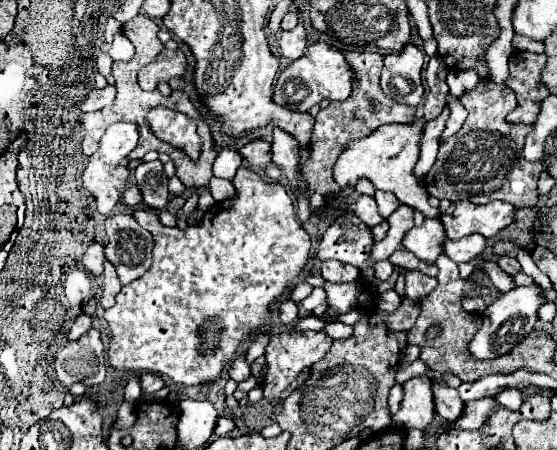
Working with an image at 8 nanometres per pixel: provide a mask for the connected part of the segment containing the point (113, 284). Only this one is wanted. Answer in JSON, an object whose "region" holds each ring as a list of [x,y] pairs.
{"region":[[[105,263],[105,271],[103,271],[103,297],[101,297],[101,305],[107,309],[115,303],[115,295],[121,291],[121,283],[119,277],[115,273],[115,267],[111,267],[111,263]]]}

